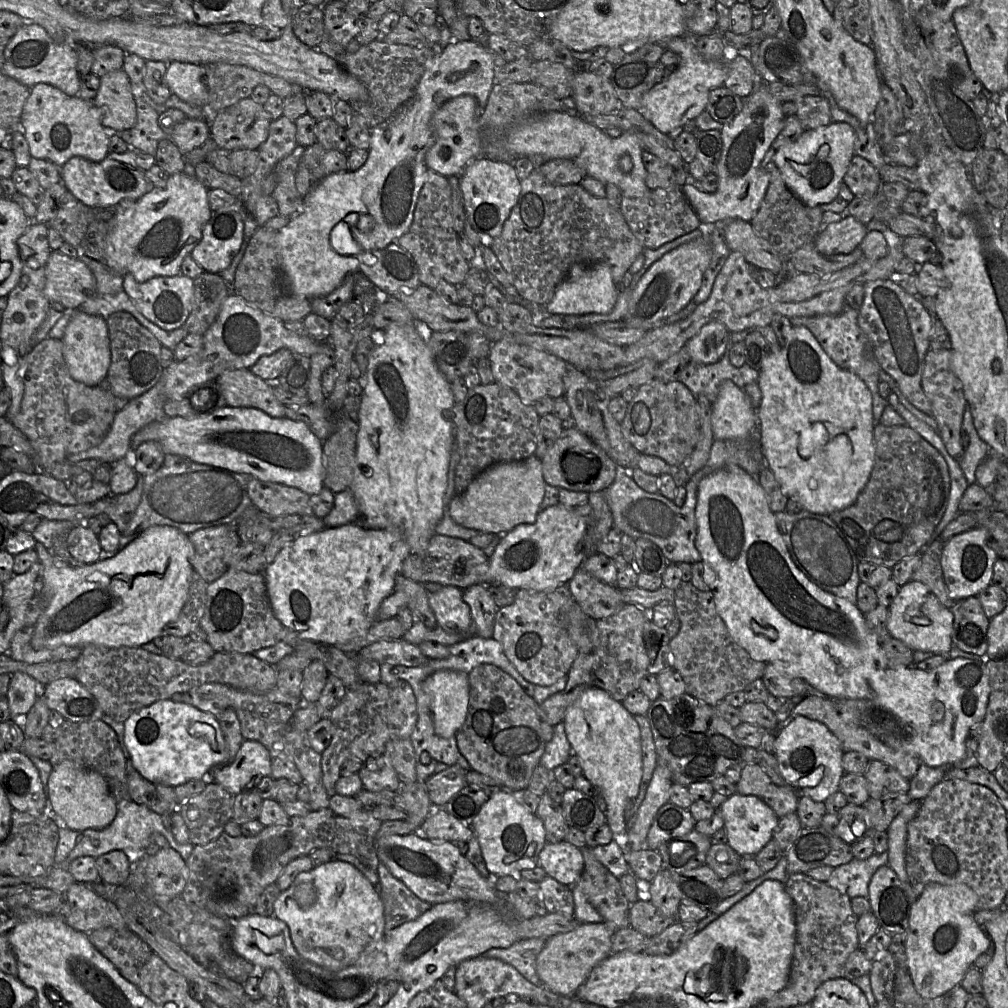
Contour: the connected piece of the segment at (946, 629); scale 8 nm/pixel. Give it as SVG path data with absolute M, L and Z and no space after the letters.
M910 580L899 587L888 607L887 629L893 638L903 642L912 651L926 651L948 658L952 646L953 619L951 611L939 602L927 586Z

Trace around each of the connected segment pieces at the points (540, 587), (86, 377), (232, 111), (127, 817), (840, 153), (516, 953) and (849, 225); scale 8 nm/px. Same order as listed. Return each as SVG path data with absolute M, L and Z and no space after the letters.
M559 503L541 509L534 523L520 524L506 534L495 534L495 537L501 537L501 540L489 559L490 584L500 584L515 590L529 589L534 591L551 591L566 585L576 571L582 567L586 558L584 551L586 534L586 521L571 511L569 507Z
M78 311L66 327L62 338L62 351L68 372L74 380L87 386L104 384L111 363L106 319Z
M252 97L243 98L213 113L210 137L225 152L256 150L266 141L271 121L263 105L255 102Z
M131 800L119 801L117 803L117 814L115 819L104 829L71 830L67 827L59 828L55 866L67 870L70 863L78 857L90 856L97 858L108 852L127 848L142 850L150 844L150 837L153 834L161 834L165 837L169 845L178 852L185 861L188 860L194 849L194 845L191 843L180 844L176 841L172 832L164 826L161 815Z
M831 122L804 133L794 142L778 148L772 161L778 167L786 186L809 207L832 202L839 194L843 178L854 153L855 131L845 122Z
M545 938L521 939L508 948L492 948L481 956L499 959L513 966L532 984L541 985L537 973L537 957L546 943Z
M849 215L822 229L814 244L823 255L849 254L859 246L866 234L865 225Z

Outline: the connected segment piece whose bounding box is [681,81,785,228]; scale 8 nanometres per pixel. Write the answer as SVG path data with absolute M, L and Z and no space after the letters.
M761 81L760 87L757 87L748 97L742 99L744 101L741 112L730 123L723 124L720 131L723 150L717 168L718 188L716 192L707 193L687 183L681 186L682 193L705 228L712 225L723 225L734 219L750 222L756 215L769 185L769 175L763 169L763 160L783 128L785 116L781 109L782 103L769 92L767 84L763 81Z

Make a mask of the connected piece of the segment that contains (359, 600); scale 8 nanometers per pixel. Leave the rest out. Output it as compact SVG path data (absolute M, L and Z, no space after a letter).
M357 523L335 528L324 528L317 532L297 535L293 541L282 548L274 561L264 569L263 576L267 587L270 605L275 616L282 625L293 631L301 639L333 646L349 643L356 638L362 638L377 621L377 614L380 605L383 600L393 592L396 583L396 576L400 573L402 562L409 554L409 545L399 532L367 528Z

